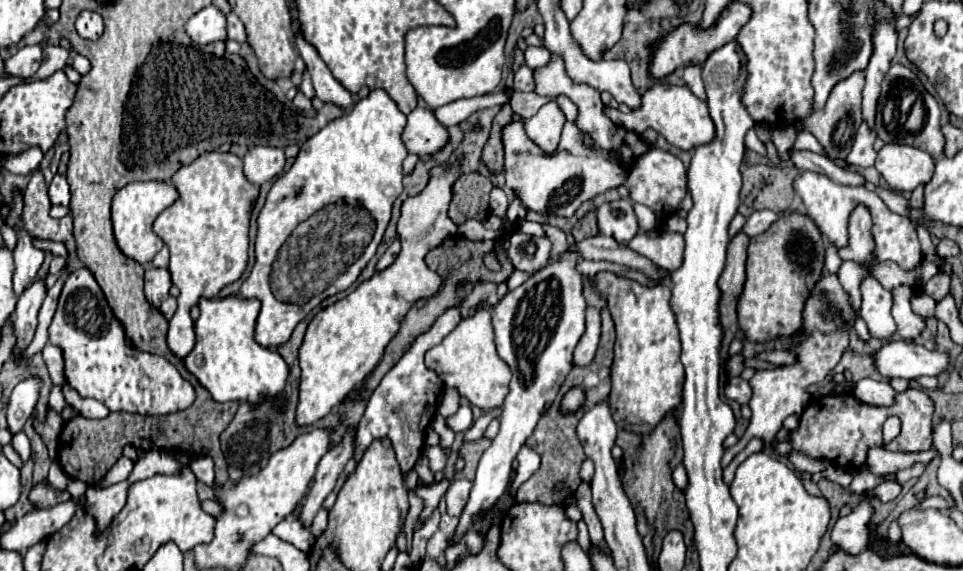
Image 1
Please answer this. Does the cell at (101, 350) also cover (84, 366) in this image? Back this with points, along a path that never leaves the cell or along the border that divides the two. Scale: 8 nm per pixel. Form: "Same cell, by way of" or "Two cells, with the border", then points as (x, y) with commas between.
Same cell, by way of (95, 357)

